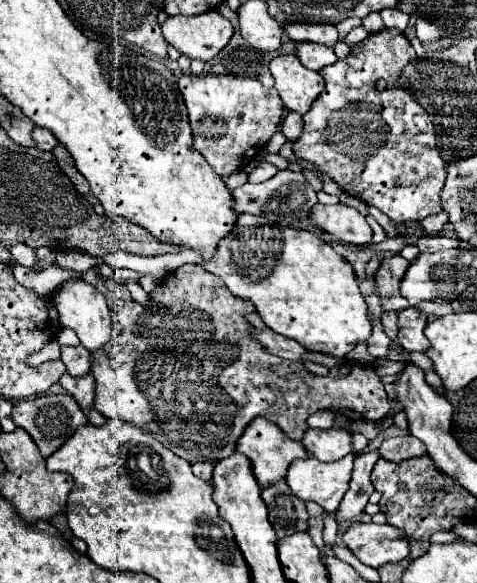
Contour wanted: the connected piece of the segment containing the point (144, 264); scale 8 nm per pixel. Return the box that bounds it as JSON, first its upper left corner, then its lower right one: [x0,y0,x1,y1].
[105,214,371,356]

